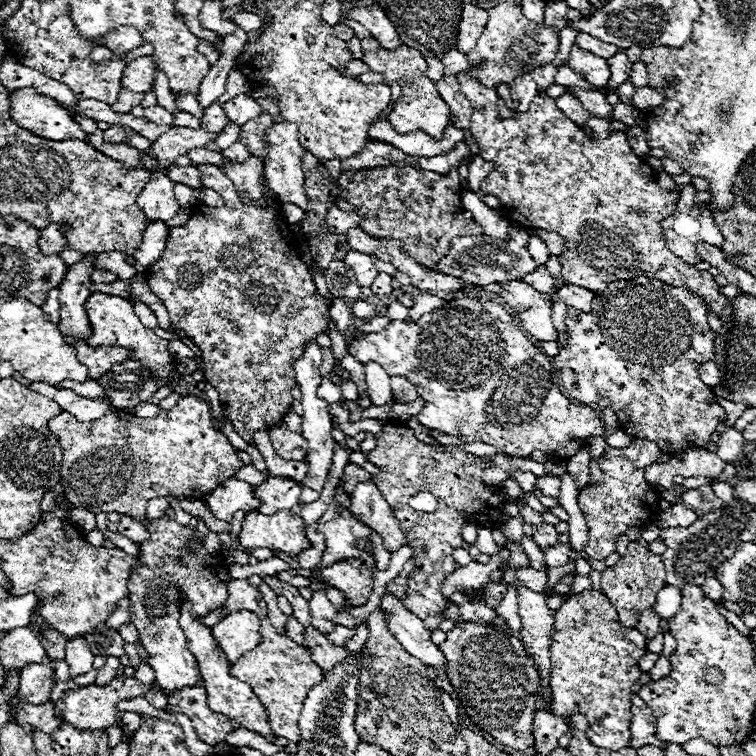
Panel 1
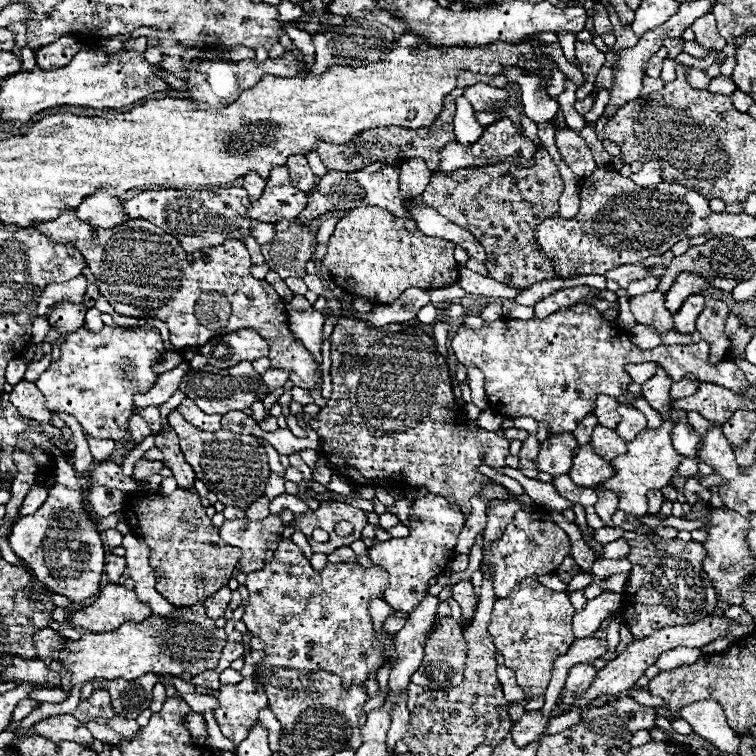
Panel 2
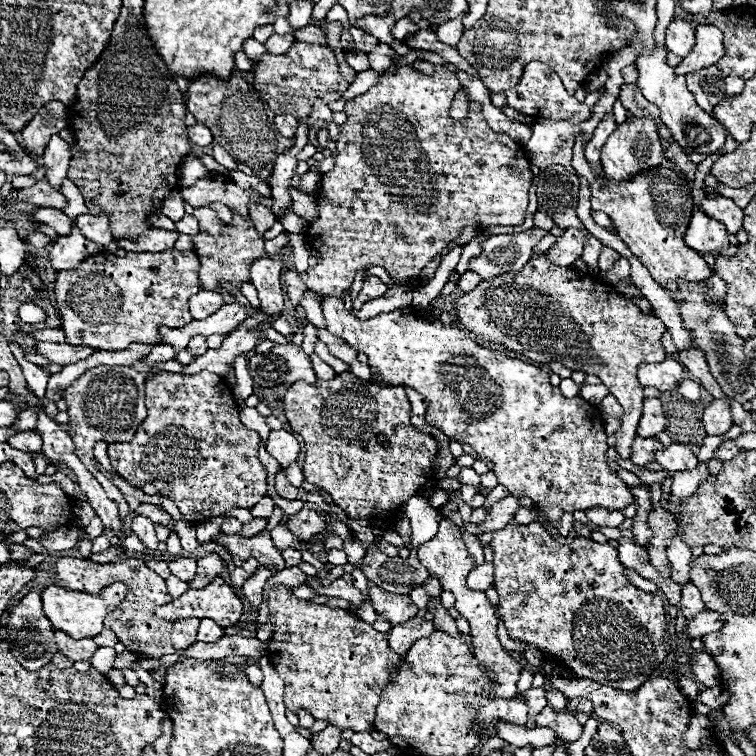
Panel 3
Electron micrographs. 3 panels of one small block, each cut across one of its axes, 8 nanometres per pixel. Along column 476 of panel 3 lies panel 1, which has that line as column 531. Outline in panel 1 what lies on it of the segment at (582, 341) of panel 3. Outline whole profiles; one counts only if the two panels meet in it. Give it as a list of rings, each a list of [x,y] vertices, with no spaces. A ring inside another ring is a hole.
[[[522,280],[500,282],[500,298],[508,304],[510,312],[520,320],[524,332],[540,342],[556,340],[558,332],[550,320],[552,300],[548,294],[534,290]]]

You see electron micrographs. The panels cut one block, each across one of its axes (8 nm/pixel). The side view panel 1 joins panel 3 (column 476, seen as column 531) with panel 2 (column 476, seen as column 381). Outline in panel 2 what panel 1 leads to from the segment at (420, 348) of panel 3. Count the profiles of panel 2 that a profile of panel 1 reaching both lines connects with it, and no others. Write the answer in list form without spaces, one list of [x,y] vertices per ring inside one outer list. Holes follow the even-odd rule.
[[[574,304],[570,308],[560,308],[558,312],[546,316],[546,318],[532,318],[532,320],[496,320],[496,322],[484,322],[480,330],[470,330],[466,326],[460,326],[460,330],[454,336],[452,350],[460,364],[474,364],[482,368],[486,382],[486,394],[490,400],[492,410],[506,418],[518,418],[518,416],[532,416],[536,422],[548,424],[550,434],[564,434],[572,432],[578,422],[588,416],[594,408],[598,394],[608,396],[620,396],[624,390],[628,390],[630,378],[624,370],[626,364],[640,364],[654,360],[656,364],[664,364],[666,372],[670,374],[672,382],[682,380],[688,372],[698,376],[700,382],[718,382],[718,386],[726,386],[732,392],[742,390],[742,386],[748,386],[748,380],[744,372],[734,362],[722,362],[722,366],[710,366],[708,364],[708,342],[700,340],[696,344],[674,344],[666,346],[660,344],[654,350],[642,350],[630,342],[630,336],[624,330],[612,326],[610,322],[604,322],[604,316],[600,310],[586,306],[586,304]]]

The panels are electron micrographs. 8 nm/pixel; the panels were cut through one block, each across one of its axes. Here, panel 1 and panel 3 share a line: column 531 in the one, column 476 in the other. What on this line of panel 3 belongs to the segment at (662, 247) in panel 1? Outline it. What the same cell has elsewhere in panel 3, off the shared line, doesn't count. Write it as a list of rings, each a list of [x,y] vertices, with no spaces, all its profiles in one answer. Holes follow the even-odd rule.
[[[396,62],[392,64],[394,74],[384,74],[378,78],[378,82],[366,92],[366,94],[358,94],[356,98],[346,102],[344,112],[348,114],[348,120],[342,124],[342,134],[336,140],[336,148],[338,148],[338,156],[336,156],[336,164],[328,174],[322,174],[322,186],[318,192],[318,208],[320,208],[320,216],[308,226],[308,236],[306,242],[310,244],[312,250],[316,250],[318,256],[318,264],[314,268],[308,268],[308,282],[306,286],[322,296],[342,296],[344,290],[348,290],[352,286],[354,274],[360,268],[370,268],[370,266],[384,266],[388,270],[390,276],[394,278],[410,278],[410,276],[418,276],[420,270],[436,256],[440,254],[452,240],[458,238],[458,234],[462,232],[464,226],[520,226],[526,218],[528,212],[528,188],[532,184],[532,172],[530,172],[530,162],[526,156],[520,156],[524,152],[522,144],[514,142],[508,134],[500,134],[494,132],[486,120],[480,105],[477,103],[469,104],[469,111],[466,120],[462,122],[454,122],[448,114],[450,114],[450,102],[454,100],[456,92],[460,90],[460,82],[454,76],[454,72],[450,72],[446,66],[436,64],[434,74],[426,76],[418,70],[414,70],[412,66],[398,66]],[[394,226],[402,226],[404,230],[404,238],[398,236],[394,232]]]

